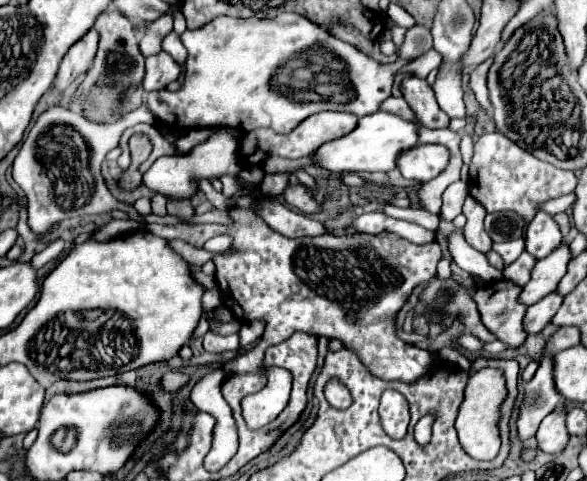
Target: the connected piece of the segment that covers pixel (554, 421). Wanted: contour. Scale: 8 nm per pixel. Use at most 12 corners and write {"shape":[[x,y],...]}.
{"shape":[[551,412],[535,438],[541,452],[561,452],[569,442],[565,412]]}

